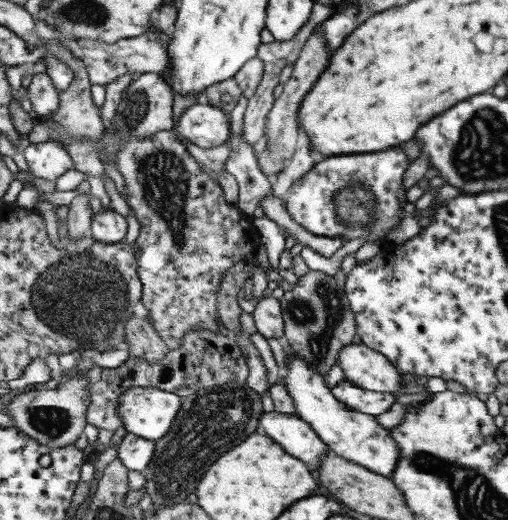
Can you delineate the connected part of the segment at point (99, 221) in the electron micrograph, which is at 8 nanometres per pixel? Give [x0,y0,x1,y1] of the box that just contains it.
[92,209,128,244]

